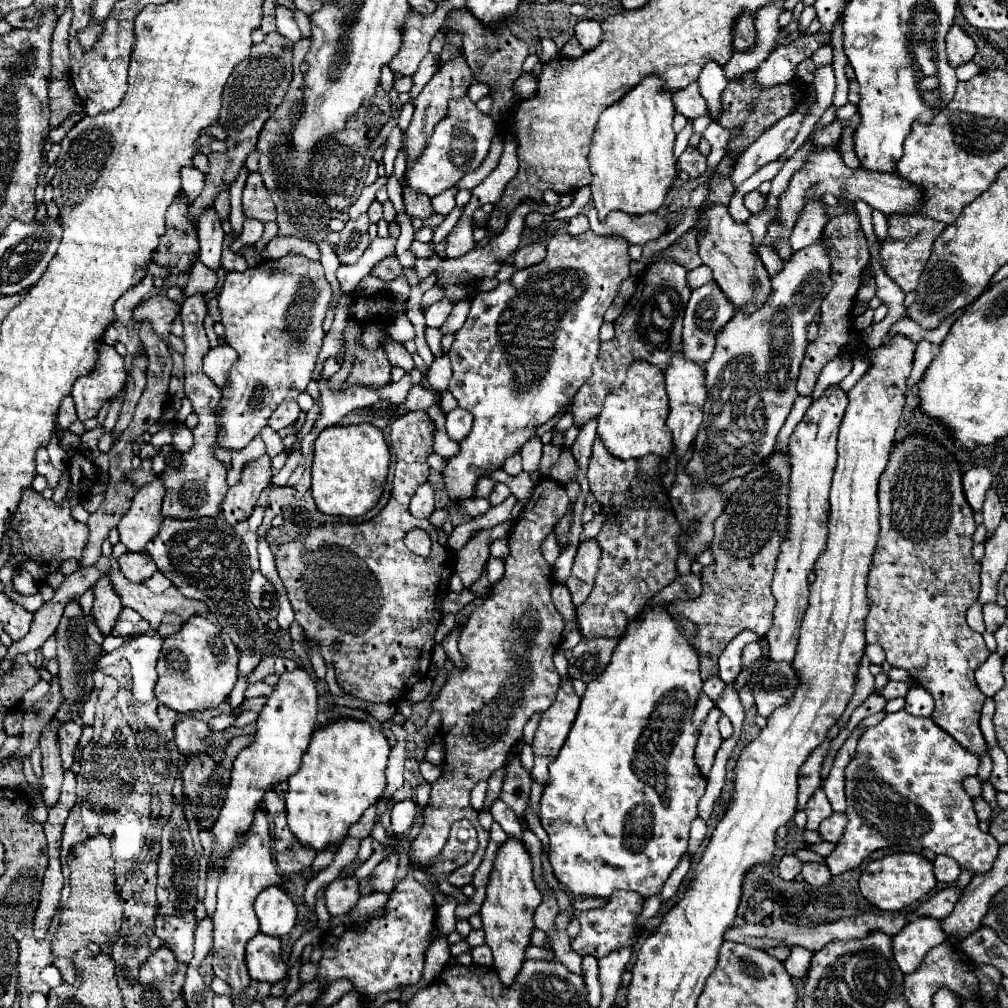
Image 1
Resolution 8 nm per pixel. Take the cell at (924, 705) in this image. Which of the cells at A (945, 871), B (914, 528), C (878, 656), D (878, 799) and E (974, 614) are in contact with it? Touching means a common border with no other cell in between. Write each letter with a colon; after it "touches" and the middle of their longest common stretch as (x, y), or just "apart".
A: apart
B: touches (930, 694)
C: apart
D: touches (916, 715)
E: apart

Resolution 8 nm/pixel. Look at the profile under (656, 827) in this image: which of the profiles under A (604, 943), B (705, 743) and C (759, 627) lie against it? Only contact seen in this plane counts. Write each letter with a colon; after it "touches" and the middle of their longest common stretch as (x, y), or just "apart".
A: touches (627, 891)
B: touches (694, 755)
C: touches (689, 638)

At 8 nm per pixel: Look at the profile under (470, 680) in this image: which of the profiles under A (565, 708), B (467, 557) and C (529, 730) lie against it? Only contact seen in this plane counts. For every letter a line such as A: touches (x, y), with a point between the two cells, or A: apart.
A: touches (555, 697)
B: touches (511, 529)
C: touches (527, 722)

